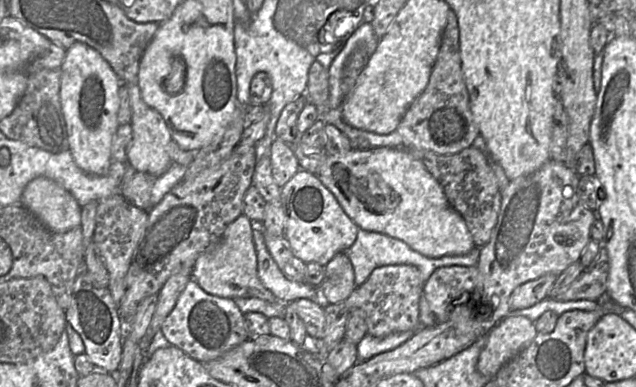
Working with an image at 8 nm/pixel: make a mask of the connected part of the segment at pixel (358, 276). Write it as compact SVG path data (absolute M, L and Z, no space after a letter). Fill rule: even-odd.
M358 229L355 242L345 254L352 264L354 283L355 286L358 287L368 279L375 268L397 264L408 264L417 267L422 274L423 280L426 282L432 273L439 267L477 265L480 256L480 248L481 247L475 246L470 252L463 255L447 255L431 258L413 250L408 244L400 239L377 232Z

